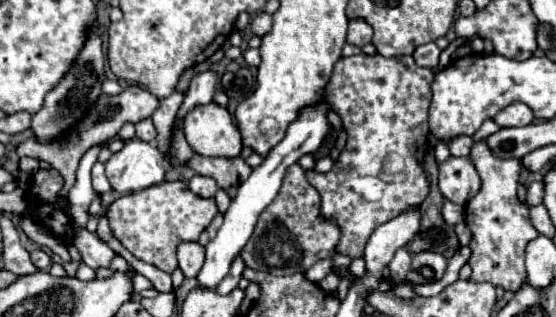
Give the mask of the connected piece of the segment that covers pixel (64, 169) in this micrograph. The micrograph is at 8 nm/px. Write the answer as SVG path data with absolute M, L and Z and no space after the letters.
M129 86L125 88L121 94L117 96L101 96L95 106L85 114L83 120L79 120L79 124L75 126L75 132L65 136L61 142L47 142L47 144L41 144L37 142L35 138L29 138L27 142L19 144L17 146L17 154L23 158L23 156L31 156L31 158L39 158L39 160L45 160L49 162L65 180L65 186L63 190L59 192L59 198L63 198L69 188L75 184L75 170L79 166L79 160L81 156L85 154L87 148L99 144L99 142L109 142L117 132L119 128L125 124L125 122L139 122L143 118L149 118L153 116L153 112L159 108L159 98L153 96L147 88L141 88L141 86Z

